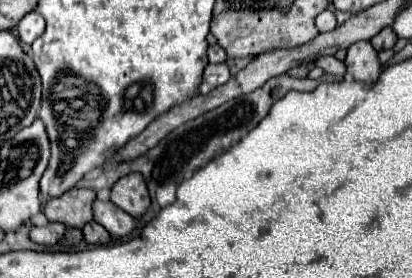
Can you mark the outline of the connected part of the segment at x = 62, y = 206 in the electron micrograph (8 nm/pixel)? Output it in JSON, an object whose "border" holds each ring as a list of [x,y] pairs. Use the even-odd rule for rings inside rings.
{"border":[[[72,188],[58,198],[50,198],[44,214],[50,222],[62,222],[70,228],[82,228],[92,222],[92,202],[96,192],[92,188]]]}

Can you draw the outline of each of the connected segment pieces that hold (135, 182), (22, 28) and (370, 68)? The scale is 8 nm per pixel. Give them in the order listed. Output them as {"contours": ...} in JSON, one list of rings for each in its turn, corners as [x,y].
{"contours":[[[[140,172],[122,176],[114,186],[110,200],[134,218],[140,218],[150,206],[150,194]]],[[[32,10],[32,12],[28,12],[28,14],[20,20],[20,24],[18,24],[18,36],[20,36],[22,42],[32,44],[38,36],[44,34],[44,28],[46,28],[44,18],[42,18],[36,10]]],[[[366,40],[356,42],[348,48],[348,56],[346,56],[344,64],[346,64],[346,72],[358,82],[372,84],[380,76],[378,54],[372,48],[372,44],[366,42]]]]}

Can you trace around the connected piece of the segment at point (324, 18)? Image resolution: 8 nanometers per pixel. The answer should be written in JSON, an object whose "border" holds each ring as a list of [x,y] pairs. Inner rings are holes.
{"border":[[[330,10],[320,12],[320,14],[316,16],[316,26],[318,26],[320,32],[330,32],[330,30],[334,30],[334,28],[336,28],[336,16],[334,16],[334,12],[330,12]]]}

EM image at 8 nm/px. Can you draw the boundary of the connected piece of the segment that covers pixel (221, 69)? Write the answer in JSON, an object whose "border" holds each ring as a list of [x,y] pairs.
{"border":[[[208,64],[204,68],[204,76],[202,76],[202,84],[200,84],[200,94],[208,94],[216,86],[222,86],[228,78],[230,78],[230,72],[228,72],[226,64]]]}

